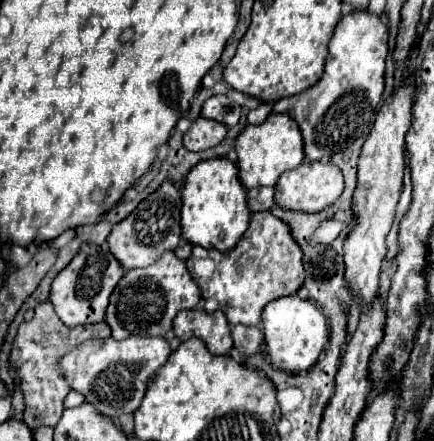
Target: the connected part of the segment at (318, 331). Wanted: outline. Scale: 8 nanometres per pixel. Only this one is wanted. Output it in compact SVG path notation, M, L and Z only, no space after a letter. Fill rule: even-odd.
M283 296L279 300L273 300L263 310L263 334L267 344L267 354L283 372L305 372L311 366L315 366L319 354L323 352L325 344L329 342L329 328L325 314L309 300L293 296Z

